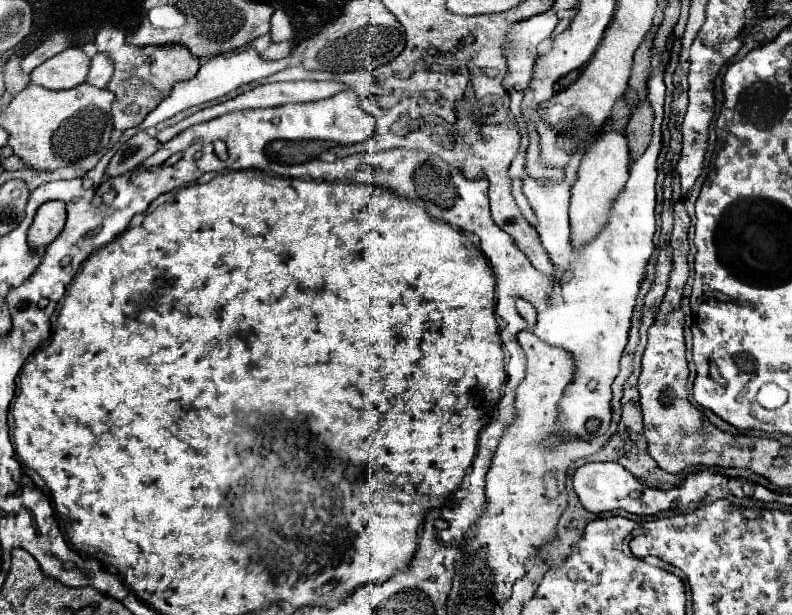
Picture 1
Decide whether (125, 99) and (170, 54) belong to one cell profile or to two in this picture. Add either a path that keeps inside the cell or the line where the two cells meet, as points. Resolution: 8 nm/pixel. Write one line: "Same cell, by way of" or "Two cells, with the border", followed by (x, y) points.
Same cell, by way of (152, 79)

